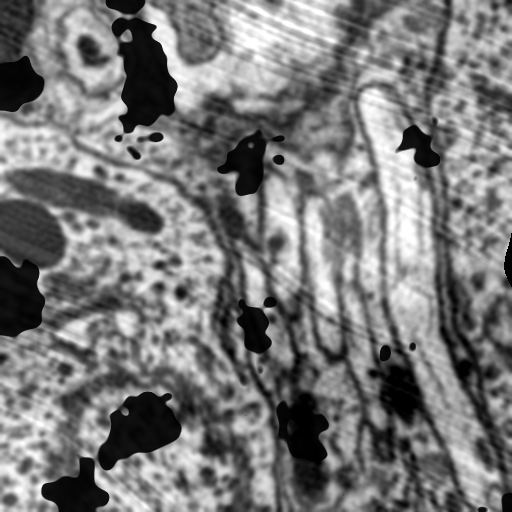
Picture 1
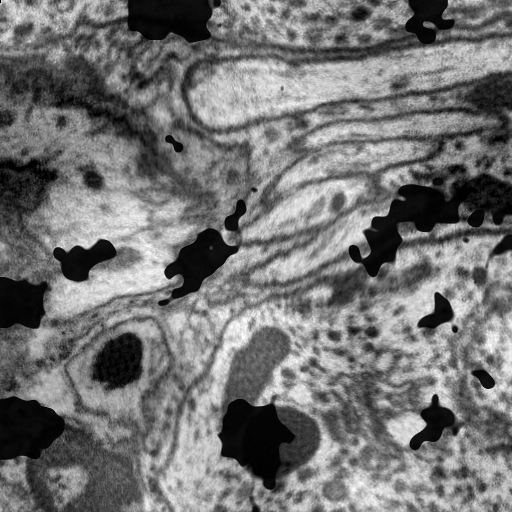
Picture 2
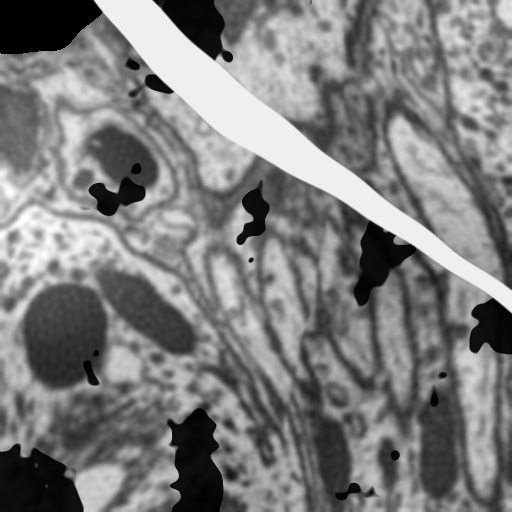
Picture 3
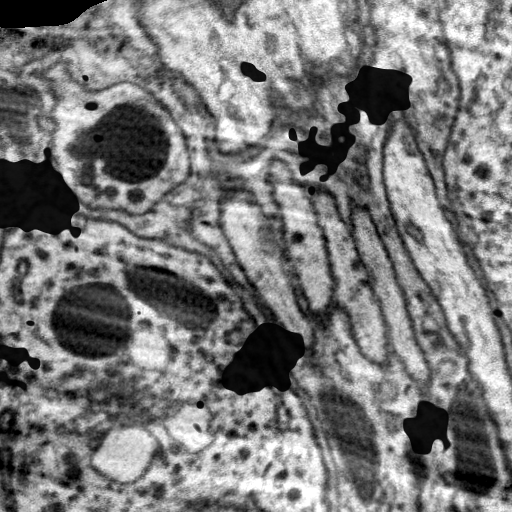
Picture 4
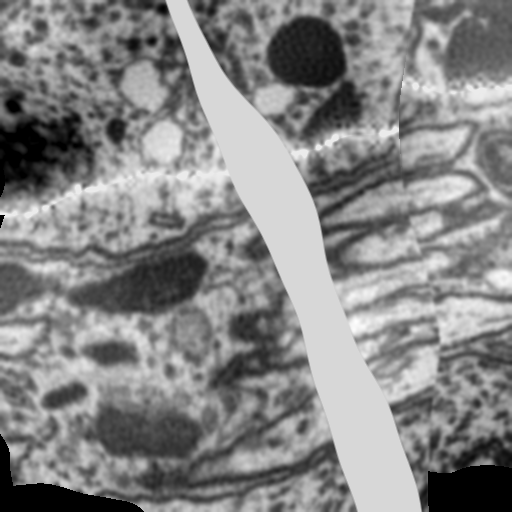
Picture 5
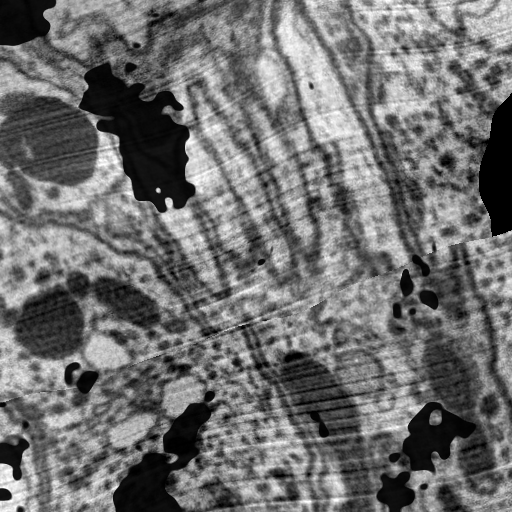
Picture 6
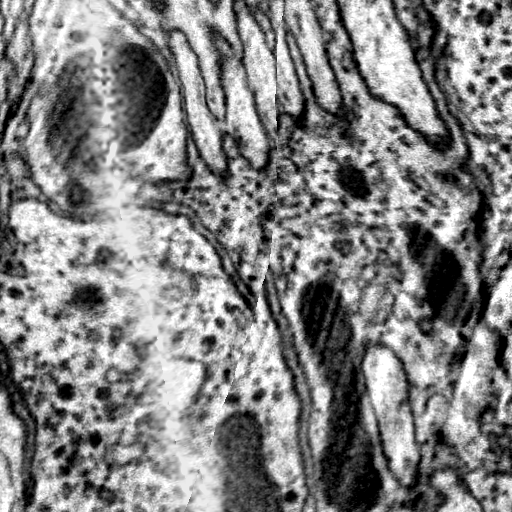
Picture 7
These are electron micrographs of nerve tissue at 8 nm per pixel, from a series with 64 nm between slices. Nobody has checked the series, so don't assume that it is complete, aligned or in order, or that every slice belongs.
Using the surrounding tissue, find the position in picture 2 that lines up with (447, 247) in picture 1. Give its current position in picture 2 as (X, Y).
(390, 41)

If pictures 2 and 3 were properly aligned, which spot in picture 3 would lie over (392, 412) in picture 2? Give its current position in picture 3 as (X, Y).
(113, 459)

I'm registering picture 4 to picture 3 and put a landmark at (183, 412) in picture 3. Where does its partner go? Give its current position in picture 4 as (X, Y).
(201, 394)

